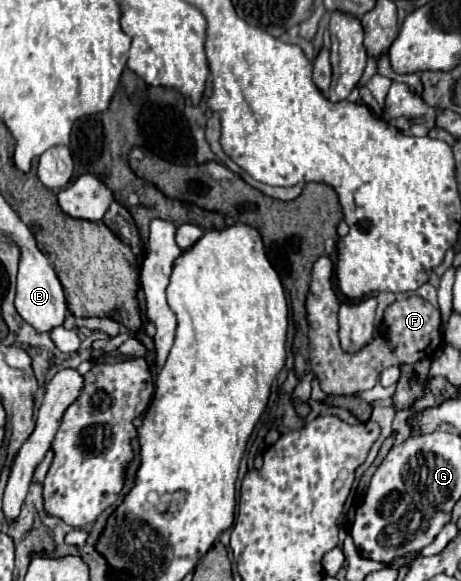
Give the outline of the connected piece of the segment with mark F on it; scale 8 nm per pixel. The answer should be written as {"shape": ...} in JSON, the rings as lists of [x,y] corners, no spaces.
{"shape":[[[320,257],[312,269],[310,291],[306,297],[308,311],[308,337],[310,337],[310,365],[316,373],[320,387],[326,395],[356,395],[360,391],[372,389],[382,373],[382,369],[402,363],[416,363],[422,357],[432,357],[440,343],[440,311],[432,307],[426,299],[412,295],[408,299],[392,303],[384,311],[384,323],[388,325],[386,337],[376,337],[358,353],[344,353],[338,341],[338,295],[334,291],[334,267],[328,257]]]}

